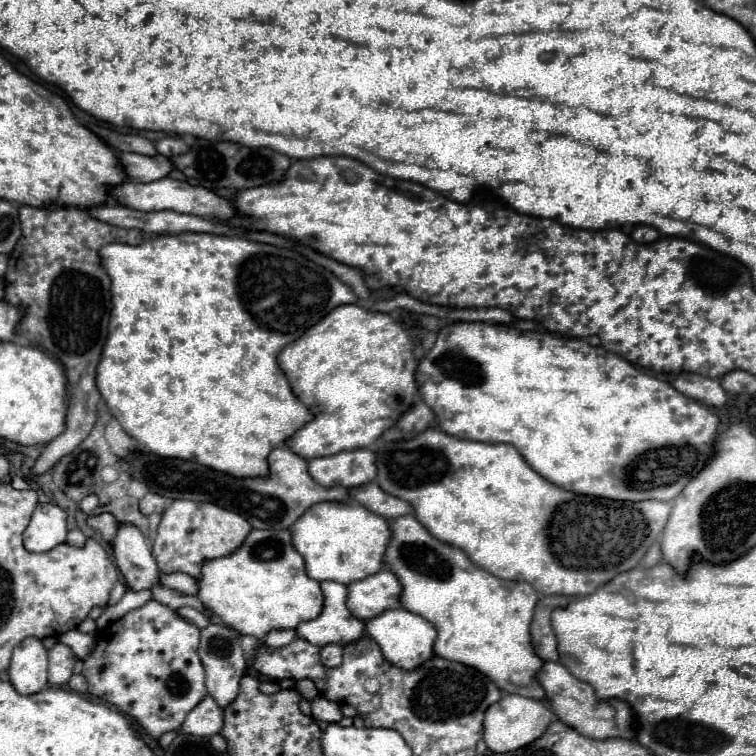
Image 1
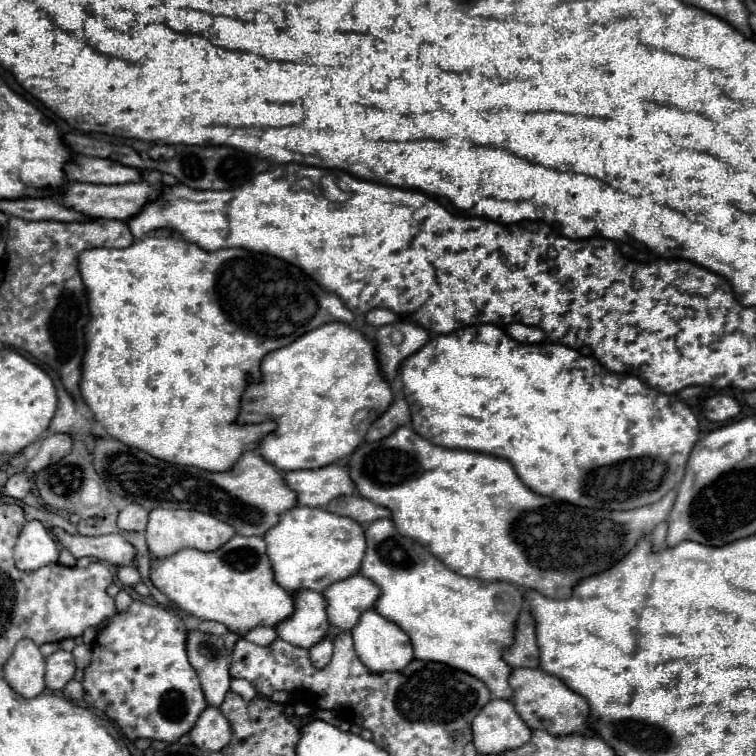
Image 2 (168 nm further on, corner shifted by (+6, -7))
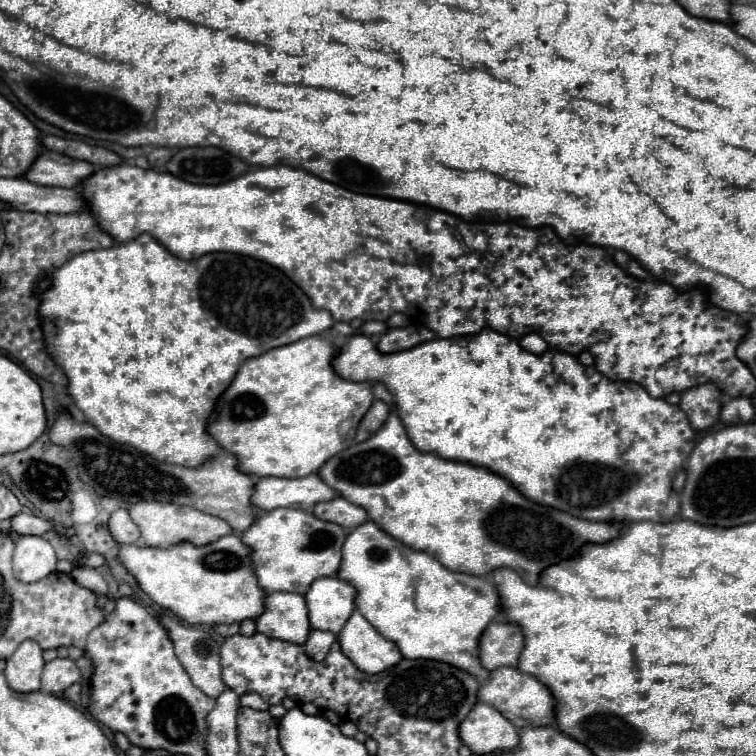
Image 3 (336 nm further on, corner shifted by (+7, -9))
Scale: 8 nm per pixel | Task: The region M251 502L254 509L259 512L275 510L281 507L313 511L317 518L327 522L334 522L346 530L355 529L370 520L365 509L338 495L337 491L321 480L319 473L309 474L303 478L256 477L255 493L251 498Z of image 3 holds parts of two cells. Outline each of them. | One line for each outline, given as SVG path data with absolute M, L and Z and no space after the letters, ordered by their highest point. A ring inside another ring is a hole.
M313 473L303 478L256 477L251 502L259 512L281 507L312 511L318 502L328 502L337 496L337 491L323 482L319 473Z
M341 495L328 502L318 502L312 511L317 518L334 522L346 530L355 529L370 520L365 509L349 502L349 499L342 498Z

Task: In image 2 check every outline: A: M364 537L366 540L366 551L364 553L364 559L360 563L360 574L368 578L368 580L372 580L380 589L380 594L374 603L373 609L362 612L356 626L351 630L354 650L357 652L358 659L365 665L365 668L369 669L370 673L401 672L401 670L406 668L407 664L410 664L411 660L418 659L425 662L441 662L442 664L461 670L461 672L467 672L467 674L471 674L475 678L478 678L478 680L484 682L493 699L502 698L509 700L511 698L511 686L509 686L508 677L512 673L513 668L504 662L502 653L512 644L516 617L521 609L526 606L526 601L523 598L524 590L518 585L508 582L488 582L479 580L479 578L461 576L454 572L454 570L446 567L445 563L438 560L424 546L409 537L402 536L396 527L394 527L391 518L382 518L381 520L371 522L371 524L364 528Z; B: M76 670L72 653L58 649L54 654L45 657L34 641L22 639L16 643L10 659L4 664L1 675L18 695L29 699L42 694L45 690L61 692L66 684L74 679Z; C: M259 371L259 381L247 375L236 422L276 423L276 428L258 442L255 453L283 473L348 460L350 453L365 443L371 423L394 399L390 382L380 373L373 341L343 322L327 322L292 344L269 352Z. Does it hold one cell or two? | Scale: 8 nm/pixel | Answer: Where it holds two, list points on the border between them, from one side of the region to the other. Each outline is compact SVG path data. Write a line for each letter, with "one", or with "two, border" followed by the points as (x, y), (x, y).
A: two, border (372, 609), (395, 623), (409, 637), (409, 643), (415, 658)
B: two, border (45, 657), (44, 682), (46, 689)
C: one

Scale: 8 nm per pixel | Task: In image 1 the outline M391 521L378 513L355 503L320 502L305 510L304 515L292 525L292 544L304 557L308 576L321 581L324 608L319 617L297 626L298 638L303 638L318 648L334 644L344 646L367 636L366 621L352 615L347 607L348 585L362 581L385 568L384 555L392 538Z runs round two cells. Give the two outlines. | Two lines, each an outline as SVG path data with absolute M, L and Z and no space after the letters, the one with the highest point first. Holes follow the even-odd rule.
M320 502L305 510L292 525L292 544L304 557L308 576L315 581L338 581L347 586L385 568L384 555L392 538L391 521L355 503Z
M321 581L324 608L319 617L297 626L298 638L303 638L318 648L334 644L344 646L367 636L366 621L352 615L347 607L348 586L338 581Z

